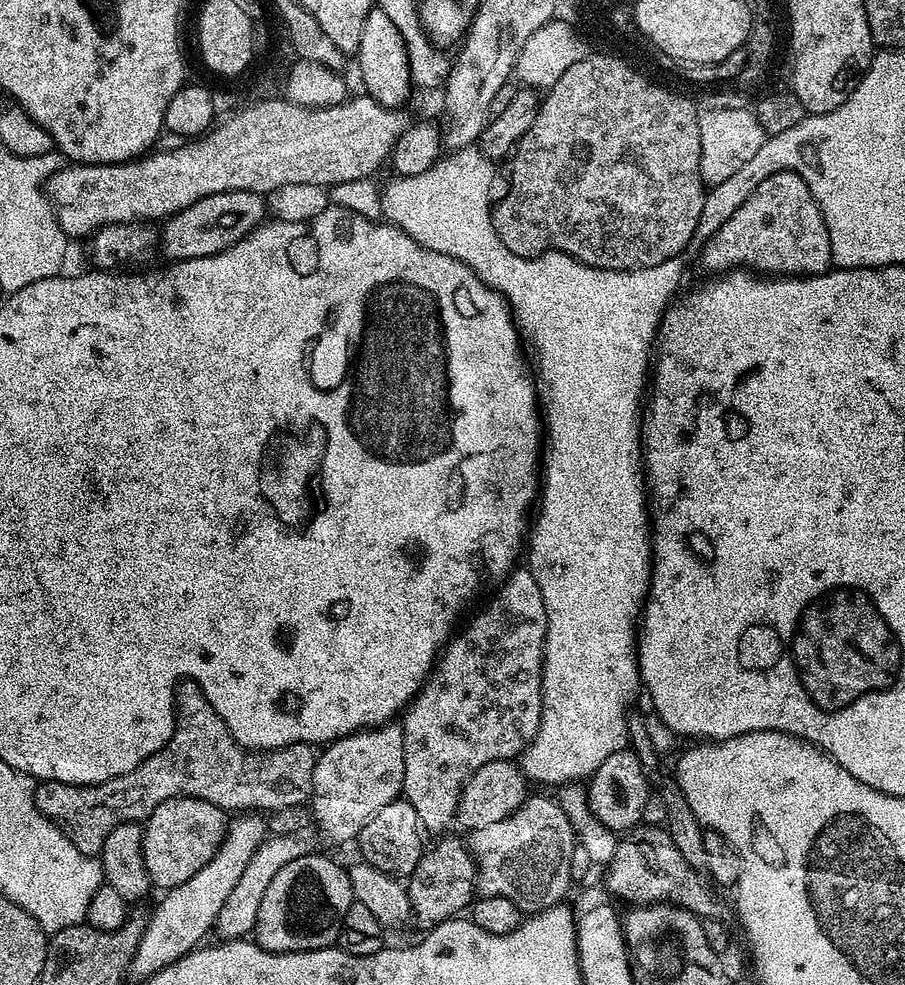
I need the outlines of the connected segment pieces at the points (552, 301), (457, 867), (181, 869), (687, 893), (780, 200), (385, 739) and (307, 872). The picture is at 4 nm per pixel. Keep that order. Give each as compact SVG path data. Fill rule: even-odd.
M479 147L457 148L438 160L433 168L426 170L426 174L396 176L388 185L384 184L380 194L381 210L383 219L387 223L402 229L406 235L414 238L414 242L438 254L453 256L455 260L474 270L477 278L488 285L492 291L500 293L508 301L508 307L512 309L512 318L516 322L523 343L527 347L528 344L532 347L532 356L536 359L534 383L538 389L539 399L542 401L542 428L546 433L546 447L542 452L542 470L548 478L545 480L543 491L538 496L540 517L537 518L533 528L531 525L530 535L526 540L526 556L528 552L526 567L530 574L534 574L534 582L538 582L546 616L546 634L544 635L544 665L540 671L540 725L535 738L520 753L518 763L521 772L529 781L537 780L540 784L568 784L571 780L582 779L583 781L591 777L592 773L598 770L598 766L602 766L602 762L610 758L610 754L626 747L629 743L627 741L628 703L635 698L636 691L639 693L642 688L640 664L636 660L636 638L638 621L648 598L648 588L652 584L654 563L650 539L650 500L646 495L646 477L642 467L642 401L650 384L650 365L654 360L656 332L660 329L660 320L664 317L665 309L677 295L676 287L684 276L685 257L678 255L666 262L658 262L658 266L619 272L605 268L591 268L578 262L573 256L567 256L561 252L543 252L540 256L531 258L514 254L506 250L502 238L498 238L496 228L492 224L494 204L491 199L488 201L488 191L491 190L492 179L496 176L492 168L495 168L493 161L489 160Z
M444 840L437 848L432 848L421 855L418 866L414 866L411 876L407 877L406 887L411 915L427 930L436 925L459 917L460 912L473 903L476 892L476 862L466 847L465 841Z
M175 796L159 804L143 825L144 866L148 871L149 881L155 887L157 884L160 890L167 890L174 886L182 886L182 882L186 882L186 878L194 878L194 874L198 874L198 870L202 870L202 866L206 866L206 862L210 862L210 858L214 858L214 854L219 850L220 844L228 832L229 823L229 817L223 808L193 796Z
M637 826L631 829L624 839L617 843L614 856L606 865L606 871L603 873L602 879L603 887L608 887L618 899L629 900L627 903L632 906L667 902L690 910L704 920L725 919L723 902L704 885L705 877L697 869L688 865L686 858L682 858L678 846L674 846L667 830L660 826Z
M775 172L767 176L756 187L754 194L750 194L750 198L746 198L746 202L742 202L742 206L738 206L738 210L734 210L734 214L730 214L730 218L726 218L726 222L722 224L718 231L708 240L703 241L702 248L704 248L704 253L701 254L700 260L704 263L704 268L708 271L708 274L723 274L741 268L751 270L757 274L767 274L772 278L782 276L819 276L820 273L829 271L833 267L830 234L826 230L826 222L822 218L822 210L818 206L816 199L810 194L806 182L802 182L802 178L793 172Z
M389 722L383 726L370 728L333 740L317 755L312 775L312 795L310 808L318 821L318 828L325 832L334 843L343 840L355 841L362 826L382 810L382 806L397 799L404 790L404 729L399 723Z
M305 854L286 862L278 874L274 874L266 894L262 894L262 906L258 906L258 918L254 929L255 943L267 952L313 952L319 948L331 948L339 941L342 918L354 903L349 873L340 869L328 856Z

